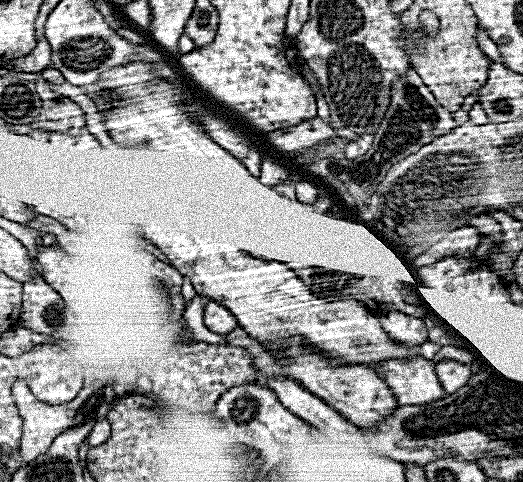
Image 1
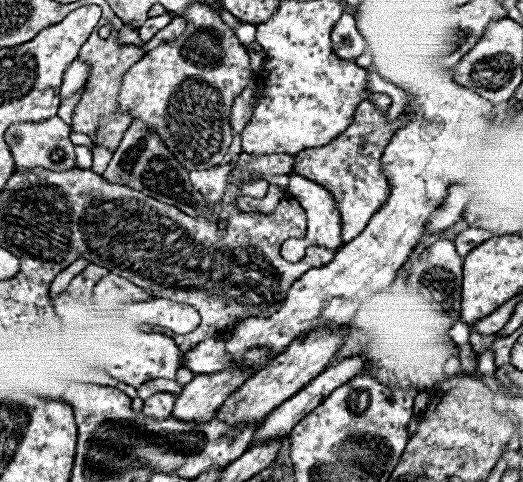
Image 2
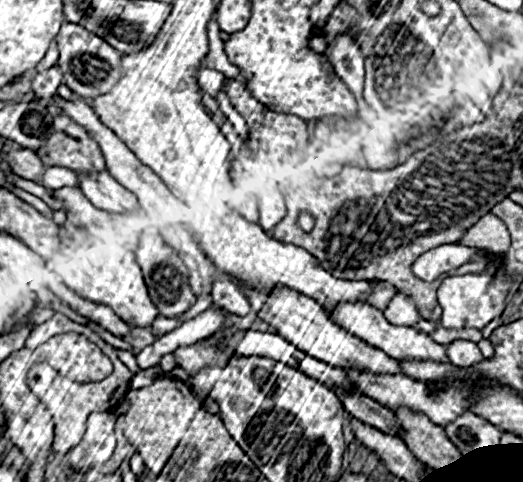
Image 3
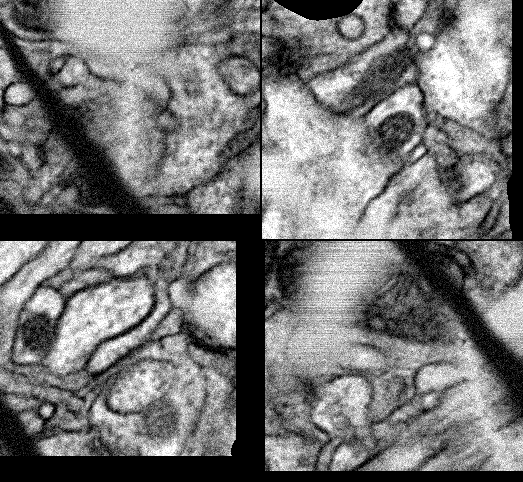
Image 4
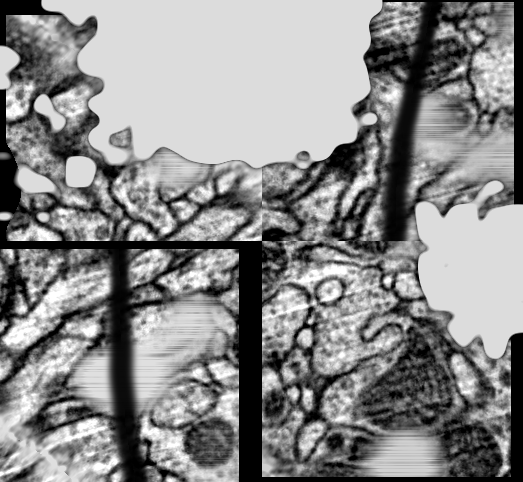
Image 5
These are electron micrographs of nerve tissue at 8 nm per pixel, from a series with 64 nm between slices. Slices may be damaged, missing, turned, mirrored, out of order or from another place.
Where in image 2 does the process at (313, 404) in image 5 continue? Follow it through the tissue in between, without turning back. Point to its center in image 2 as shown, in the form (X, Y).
(84, 156)

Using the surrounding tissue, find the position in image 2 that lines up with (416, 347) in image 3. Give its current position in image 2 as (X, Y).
(205, 395)

